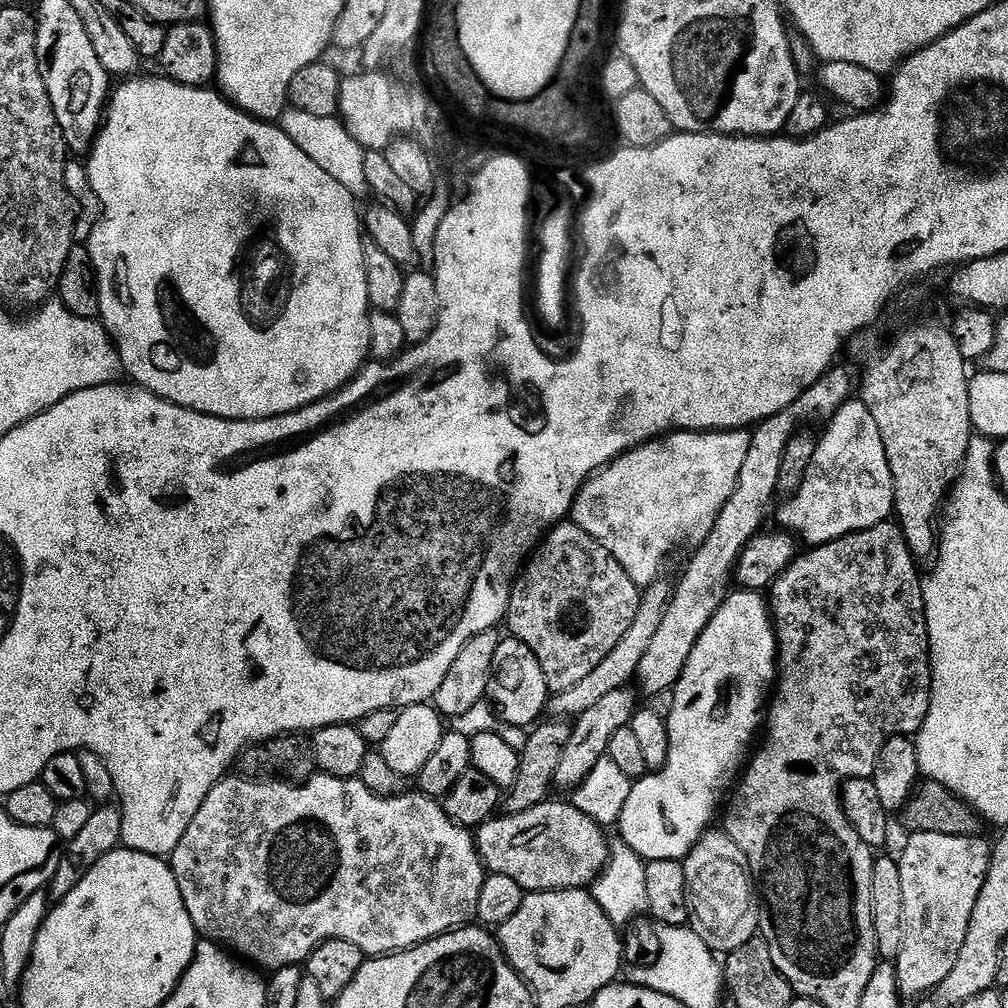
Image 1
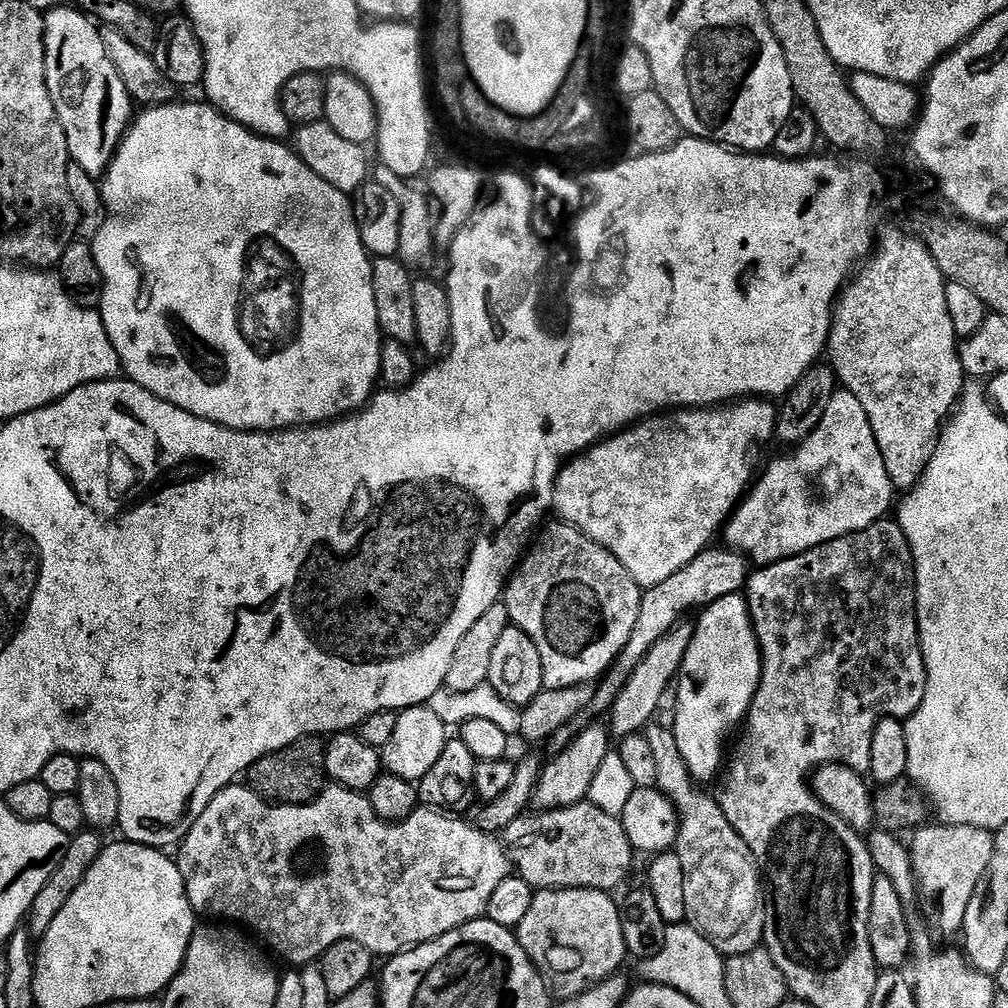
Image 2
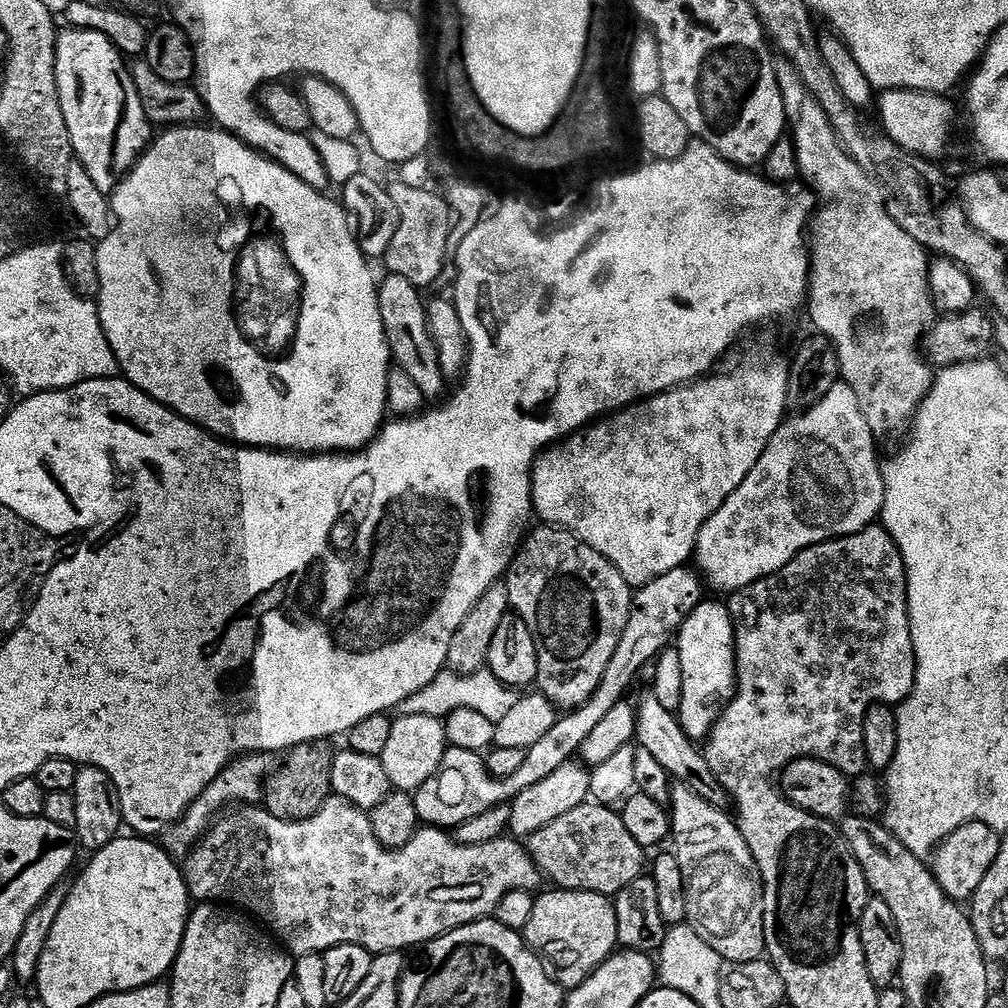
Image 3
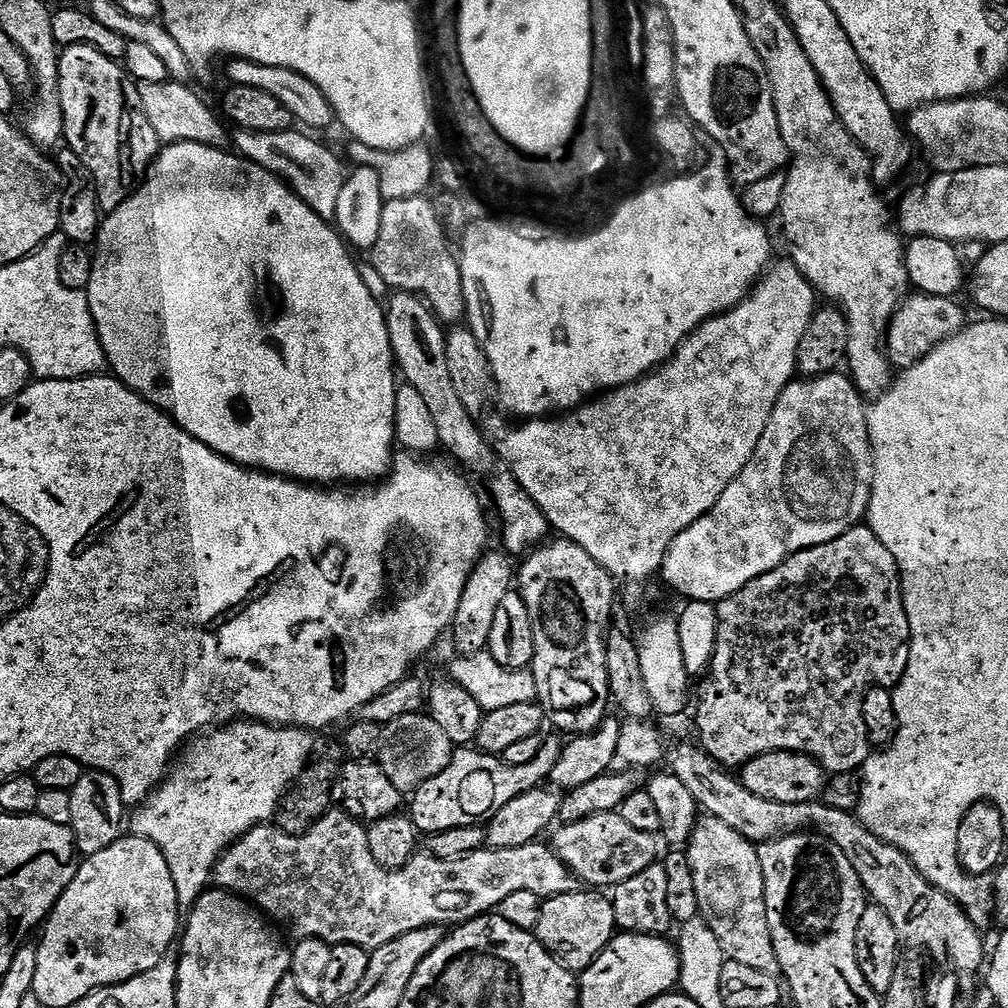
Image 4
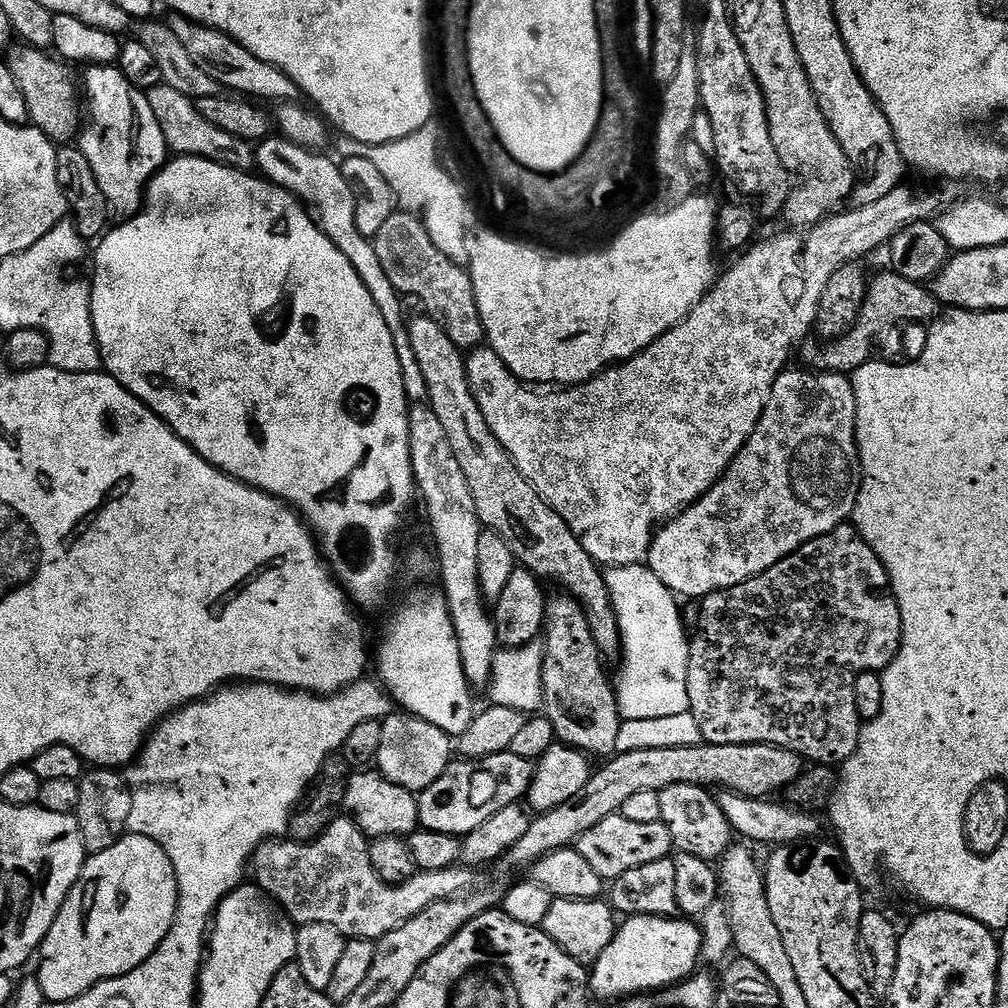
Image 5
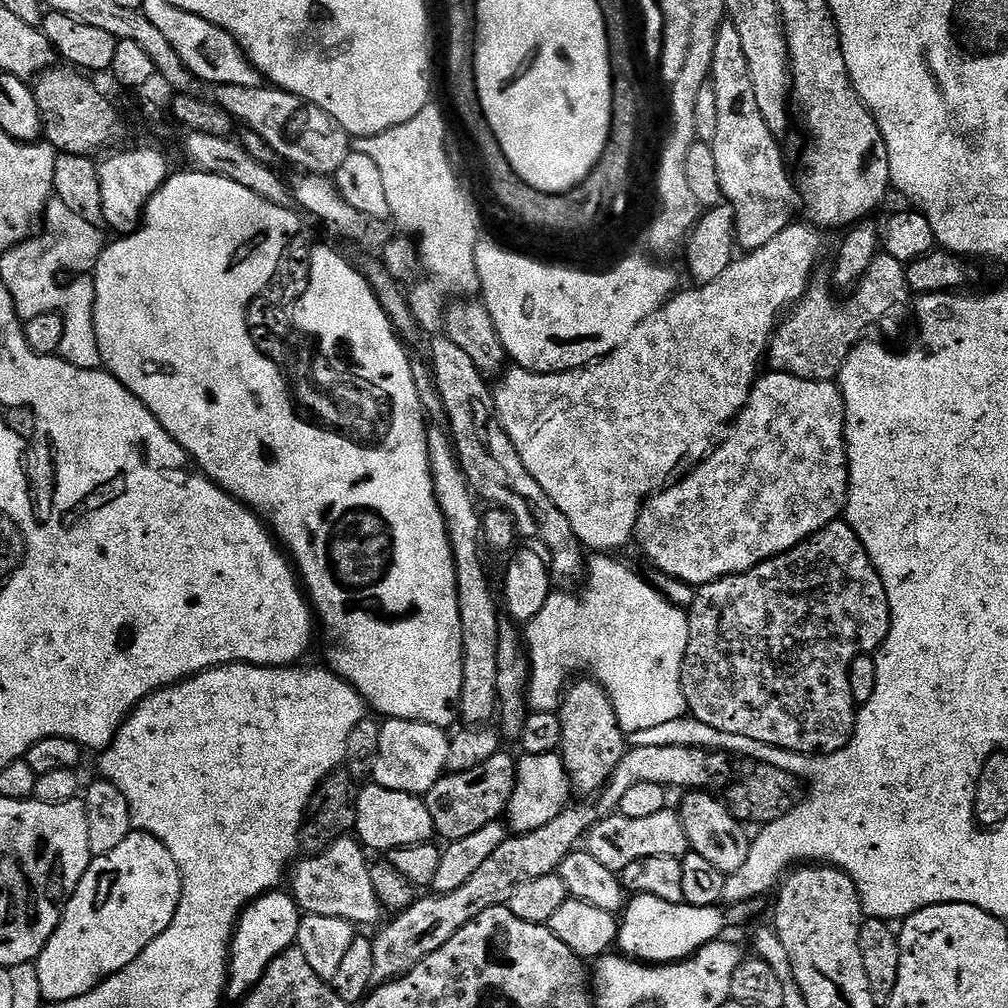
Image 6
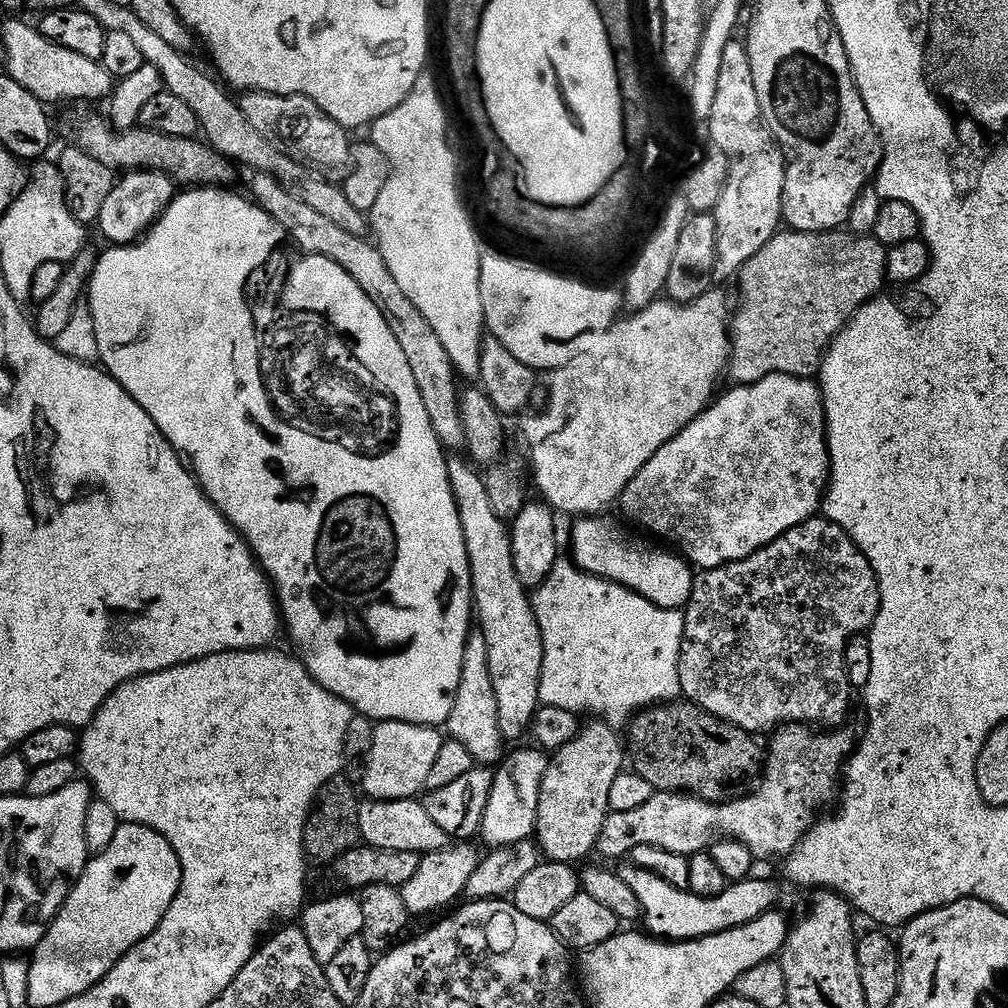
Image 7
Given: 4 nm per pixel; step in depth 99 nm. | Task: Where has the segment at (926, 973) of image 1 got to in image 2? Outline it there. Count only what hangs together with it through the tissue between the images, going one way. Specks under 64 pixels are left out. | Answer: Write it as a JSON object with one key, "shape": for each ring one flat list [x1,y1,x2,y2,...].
{"shape":[[939,822,916,829,911,837,918,896,921,901,924,899,929,922,942,935,952,936,955,932,957,935,963,929,966,906,970,906,970,898,974,898,974,890,978,890,978,882,982,882,986,874,986,866,990,866,995,841,996,837,989,829]]}

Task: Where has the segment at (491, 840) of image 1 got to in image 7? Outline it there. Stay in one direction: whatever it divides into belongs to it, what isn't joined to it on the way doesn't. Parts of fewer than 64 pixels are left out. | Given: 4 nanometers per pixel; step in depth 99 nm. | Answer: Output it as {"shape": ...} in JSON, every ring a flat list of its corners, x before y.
{"shape":[[803,724,783,725,771,733,772,745,766,748,766,763,762,779,755,785,756,792,749,791,726,804,710,804,687,794,656,792,650,802,646,802,646,806,638,806,638,810,609,811,596,843,596,852,608,860,620,860,623,856,624,859,631,857,632,851,638,846,658,846,662,850,670,850,670,854,682,854,691,858,697,852,711,849,714,841,720,837,742,842,742,846,749,848,757,861,772,860,775,856,787,858,800,847,804,835,816,823,818,814,837,803,838,793,842,788,842,769,854,751,854,736,852,740,851,734,844,731,828,730,825,731,825,736,815,736,812,733,815,731]]}

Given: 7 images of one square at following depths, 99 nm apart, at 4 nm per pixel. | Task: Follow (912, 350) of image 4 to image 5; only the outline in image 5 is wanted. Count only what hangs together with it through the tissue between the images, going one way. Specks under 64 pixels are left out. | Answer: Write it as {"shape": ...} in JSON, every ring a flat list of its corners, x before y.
{"shape":[[885,270,880,277,873,279,868,286,868,297,860,311,860,317,850,331,837,340,824,343,808,342,803,345,804,360,809,369,817,373,838,372,851,374,857,372,863,364,879,359,895,361,904,348,904,327,917,320,927,325,938,316,938,301,923,284,916,284,910,278,902,278,898,273]]}

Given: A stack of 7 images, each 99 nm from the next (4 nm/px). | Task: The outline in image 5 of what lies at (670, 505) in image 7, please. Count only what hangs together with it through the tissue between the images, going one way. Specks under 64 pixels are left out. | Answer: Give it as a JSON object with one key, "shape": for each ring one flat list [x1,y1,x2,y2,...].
{"shape":[[785,370,774,382,774,390,766,402,766,410,762,414,754,434,750,434,750,438,744,443,742,450,734,458,734,462,730,462,730,466,724,471,719,482,701,500,696,500,689,508,685,508,684,511,673,516,671,520,661,524,656,529,646,563,650,570,654,570,654,574,658,574,658,578,662,578,662,582,667,588,676,593,677,597,696,596,695,598,703,598,714,594,718,590,738,586,742,582,770,570,770,566,774,566,791,552,797,552,806,542,830,534,834,529,839,528,841,524,851,521,852,511,858,502,861,482,860,454,858,452,858,442,856,441,858,406,854,396,854,386,847,375,838,372,817,374,812,370,792,371]]}

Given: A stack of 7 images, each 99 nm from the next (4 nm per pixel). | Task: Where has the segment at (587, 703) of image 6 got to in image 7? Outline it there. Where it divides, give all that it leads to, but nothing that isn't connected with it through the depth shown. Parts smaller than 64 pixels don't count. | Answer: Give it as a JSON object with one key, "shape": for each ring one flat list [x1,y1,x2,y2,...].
{"shape":[[603,722,588,723,592,724,585,723,579,734,549,759,546,778,542,784,534,839,539,844,541,853,553,864,576,866,579,865,579,860,596,852,596,843,610,811,610,790,614,790,614,782,626,768,626,744,621,733]]}

